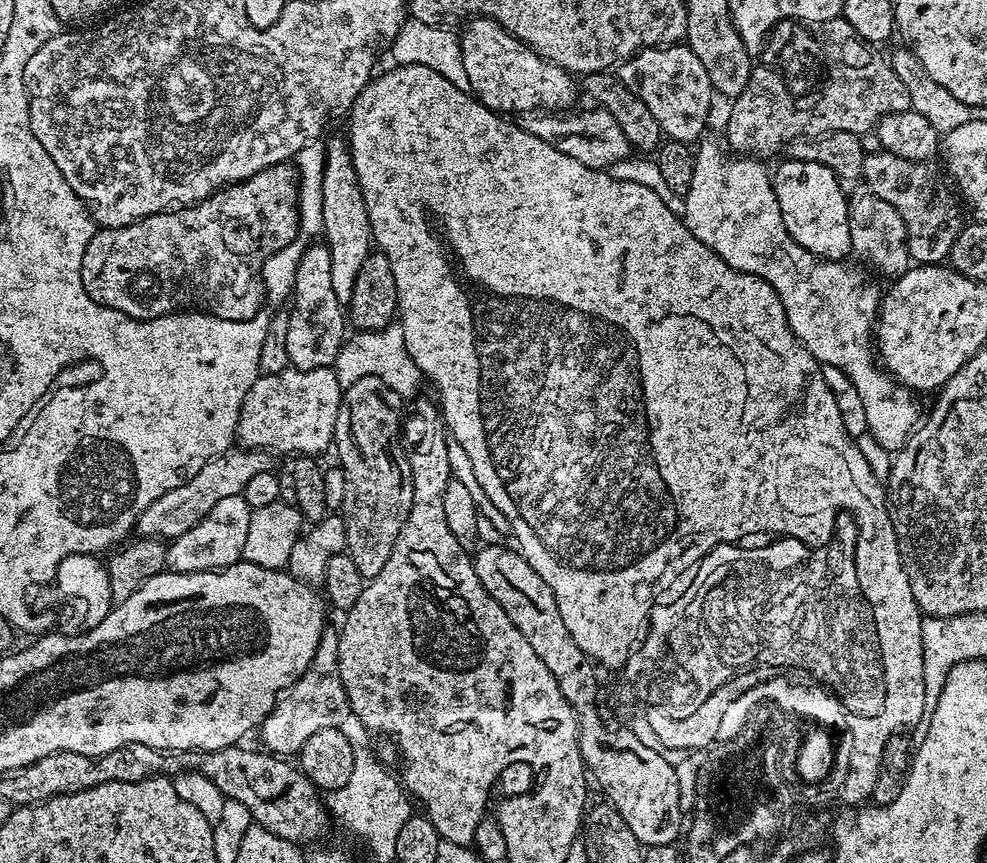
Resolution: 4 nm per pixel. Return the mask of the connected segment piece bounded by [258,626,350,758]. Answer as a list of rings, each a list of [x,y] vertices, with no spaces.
[[[332,626],[325,627],[318,642],[318,650],[310,666],[292,683],[291,688],[276,702],[276,708],[260,723],[258,735],[265,749],[281,758],[295,757],[302,745],[318,730],[330,730],[347,725],[350,709],[346,690],[338,670],[338,642],[340,633]]]

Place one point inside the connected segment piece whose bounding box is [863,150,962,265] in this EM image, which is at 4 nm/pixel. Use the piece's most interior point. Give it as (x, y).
(915, 188)

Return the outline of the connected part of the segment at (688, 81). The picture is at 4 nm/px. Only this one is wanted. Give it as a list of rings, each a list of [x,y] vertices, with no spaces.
[[[683,43],[644,48],[619,65],[618,79],[646,104],[667,139],[680,140],[686,145],[701,139],[699,136],[703,134],[708,115],[712,112],[714,89],[710,74],[706,74],[706,66],[698,62],[698,54],[694,54],[694,50]]]

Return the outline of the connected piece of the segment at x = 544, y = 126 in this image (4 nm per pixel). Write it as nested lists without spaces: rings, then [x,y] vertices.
[[[601,106],[589,107],[585,112],[521,112],[518,123],[522,130],[534,134],[534,138],[542,138],[542,142],[555,144],[558,150],[562,150],[562,154],[570,154],[570,158],[582,162],[582,166],[607,170],[610,165],[629,159],[634,152],[633,146],[622,132],[622,127],[614,115]]]

